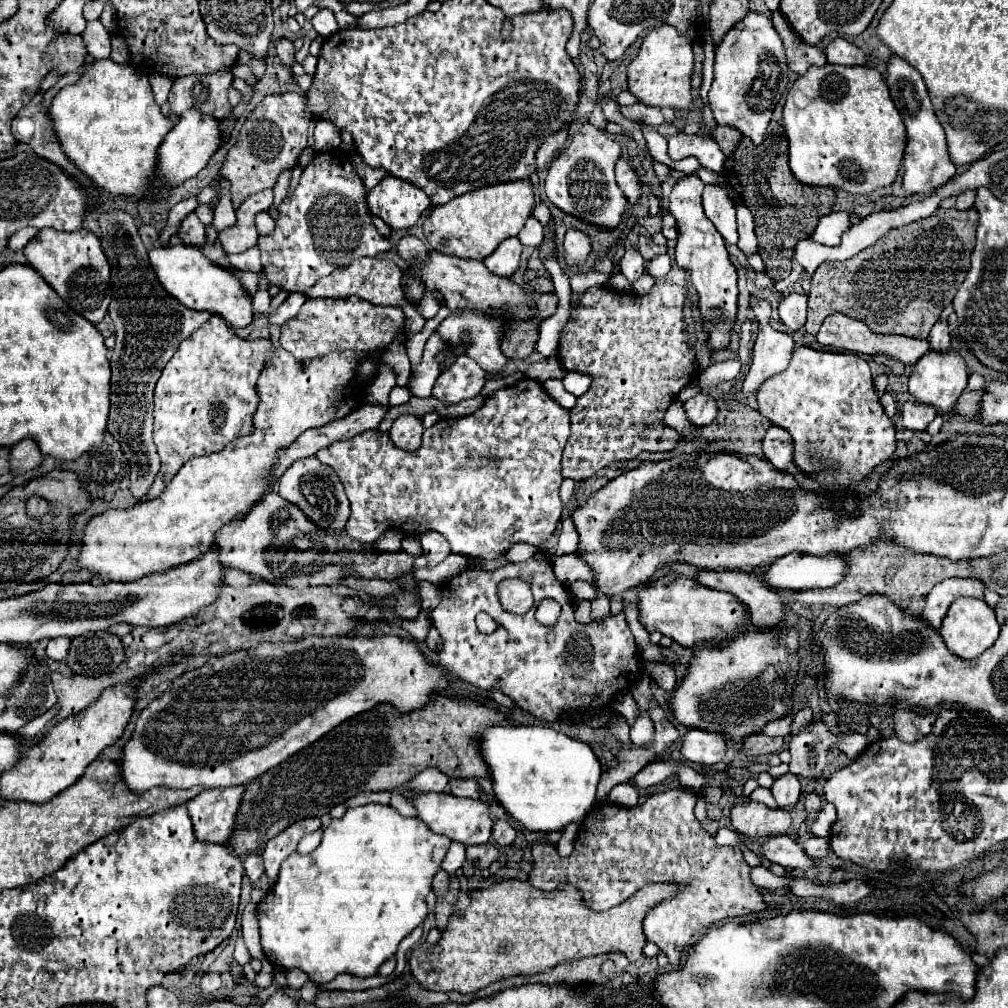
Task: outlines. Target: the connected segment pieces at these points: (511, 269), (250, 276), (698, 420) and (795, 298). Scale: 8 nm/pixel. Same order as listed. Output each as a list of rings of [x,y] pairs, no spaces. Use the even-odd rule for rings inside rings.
[[[508,238],[490,256],[486,256],[482,262],[488,266],[490,272],[494,272],[498,276],[504,276],[504,278],[510,278],[518,270],[520,254],[522,254],[520,240],[518,238]]]
[[[234,272],[234,276],[242,282],[242,288],[248,290],[248,294],[254,294],[258,290],[258,274],[254,272]]]
[[[698,394],[684,402],[684,412],[694,426],[708,426],[716,418],[718,406],[710,394]]]
[[[793,293],[787,297],[778,298],[778,314],[782,322],[792,328],[790,332],[796,332],[804,326],[807,317],[808,298],[804,294]]]

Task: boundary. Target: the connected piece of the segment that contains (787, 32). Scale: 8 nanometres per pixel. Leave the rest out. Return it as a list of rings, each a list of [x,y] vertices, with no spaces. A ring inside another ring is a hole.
[[[780,10],[772,12],[772,22],[774,22],[776,32],[780,34],[780,38],[784,42],[786,62],[788,62],[788,66],[796,74],[802,76],[802,74],[806,74],[806,70],[810,66],[822,66],[822,64],[826,64],[826,54],[822,50],[818,50],[816,46],[810,46],[810,44],[802,42],[802,38],[798,38],[798,34],[794,34],[794,30],[782,18]]]

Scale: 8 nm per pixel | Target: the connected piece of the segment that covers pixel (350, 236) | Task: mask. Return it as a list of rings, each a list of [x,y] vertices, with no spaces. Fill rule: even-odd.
[[[338,150],[316,154],[312,164],[304,168],[300,176],[300,184],[294,190],[292,198],[284,200],[278,208],[278,220],[272,234],[258,238],[258,248],[262,252],[262,266],[266,270],[266,276],[270,284],[286,290],[286,292],[304,292],[322,276],[328,276],[338,266],[346,266],[346,262],[352,262],[362,256],[376,256],[384,250],[392,248],[392,242],[382,238],[378,230],[374,228],[366,198],[366,190],[362,180],[354,174],[352,164],[338,154]]]

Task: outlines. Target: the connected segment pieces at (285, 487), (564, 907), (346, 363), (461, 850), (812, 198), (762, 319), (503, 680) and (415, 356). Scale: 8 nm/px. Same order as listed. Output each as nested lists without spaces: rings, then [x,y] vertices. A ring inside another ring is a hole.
[[[302,458],[298,462],[292,462],[292,466],[278,480],[278,492],[288,502],[296,504],[320,528],[324,528],[328,532],[340,532],[346,526],[348,514],[350,514],[350,504],[344,494],[342,482],[330,466],[324,466],[316,458]]]
[[[510,878],[500,884],[494,884],[490,888],[472,892],[472,904],[466,910],[458,910],[450,918],[450,926],[442,932],[442,940],[436,946],[420,944],[410,952],[410,968],[412,976],[418,984],[422,984],[426,990],[440,990],[440,992],[462,992],[470,994],[480,988],[486,988],[502,978],[508,976],[530,976],[544,970],[550,970],[562,962],[572,962],[578,958],[598,956],[606,952],[622,952],[628,956],[630,962],[636,962],[642,958],[642,950],[646,944],[646,936],[642,930],[642,918],[654,908],[658,902],[672,898],[674,894],[680,894],[678,884],[648,884],[642,890],[638,890],[632,898],[622,902],[616,908],[610,908],[606,912],[590,910],[582,898],[582,892],[572,886],[562,886],[552,892],[544,892],[538,888],[532,888],[528,882]]]
[[[276,348],[258,380],[260,404],[254,414],[254,424],[256,424],[254,434],[230,442],[226,450],[220,450],[218,454],[190,458],[190,462],[182,466],[182,470],[176,474],[176,478],[170,482],[170,486],[164,490],[162,496],[154,500],[138,502],[132,508],[124,508],[124,510],[112,508],[112,510],[106,510],[104,514],[92,516],[88,524],[84,526],[84,538],[80,542],[80,554],[76,564],[94,574],[100,574],[104,580],[130,582],[144,574],[168,570],[168,568],[200,558],[214,544],[214,534],[224,524],[228,524],[234,516],[246,514],[250,506],[256,504],[262,498],[262,494],[268,490],[266,474],[280,448],[286,448],[304,430],[324,426],[330,420],[342,418],[360,406],[362,394],[356,394],[358,386],[352,380],[352,374],[360,362],[362,362],[362,356],[358,354],[336,354],[336,352],[326,358],[300,362],[284,348]]]
[[[452,842],[441,864],[441,868],[449,874],[454,874],[457,869],[463,867],[466,861],[465,846],[459,842]]]
[[[770,120],[766,138],[760,146],[750,144],[748,138],[726,158],[724,176],[740,198],[770,198],[770,204],[746,204],[754,216],[754,232],[758,238],[758,252],[762,254],[766,272],[782,280],[792,270],[792,248],[796,240],[810,238],[824,214],[832,212],[836,202],[834,188],[806,186],[794,178],[788,168],[788,142],[780,120]]]
[[[760,300],[754,306],[754,314],[756,314],[758,324],[768,324],[768,320],[770,320],[770,302],[768,300]]]
[[[530,558],[520,564],[506,564],[502,568],[496,568],[494,572],[488,572],[482,568],[464,568],[458,576],[444,582],[440,586],[440,590],[442,590],[440,604],[430,612],[430,620],[438,628],[442,642],[444,642],[444,648],[438,652],[440,666],[446,672],[456,674],[460,680],[470,682],[482,690],[492,688],[494,682],[498,680],[500,690],[506,696],[510,696],[516,702],[516,706],[532,712],[536,718],[542,718],[548,722],[560,722],[560,720],[564,720],[562,714],[566,714],[566,712],[588,712],[588,710],[598,712],[606,704],[610,704],[616,694],[630,690],[642,672],[640,658],[638,658],[638,646],[636,646],[636,640],[626,622],[624,610],[616,616],[612,616],[608,612],[602,620],[590,620],[588,624],[576,622],[572,596],[570,596],[568,588],[556,578],[550,562]],[[506,578],[518,578],[518,580],[524,580],[526,584],[530,584],[532,594],[534,594],[532,610],[528,610],[526,614],[512,614],[502,608],[500,598],[498,598],[498,584]],[[542,598],[554,598],[562,604],[562,614],[554,626],[542,626],[534,618],[536,604]],[[478,612],[490,614],[494,618],[494,622],[498,624],[498,628],[492,634],[482,634],[476,628],[474,618]]]
[[[441,303],[436,316],[426,321],[422,331],[410,336],[406,340],[406,352],[412,367],[415,367],[420,363],[428,338],[432,335],[432,332],[436,330],[438,324],[440,324],[444,318],[450,316],[450,314],[452,314],[452,311]]]

